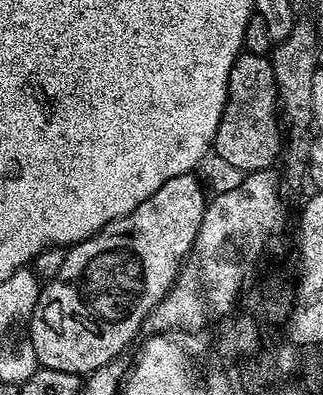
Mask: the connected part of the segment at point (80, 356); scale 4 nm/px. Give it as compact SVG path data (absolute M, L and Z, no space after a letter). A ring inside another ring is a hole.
M186 172L177 178L169 178L165 186L145 198L132 212L109 222L87 240L70 245L57 274L42 285L35 307L29 313L29 348L35 353L36 361L49 370L65 370L82 377L112 360L120 359L124 355L122 352L130 346L131 339L138 334L139 327L148 323L151 311L172 291L174 284L171 283L179 267L182 264L184 267L194 249L208 203L204 181L198 175Z

